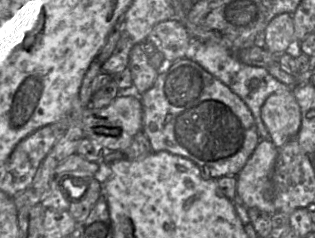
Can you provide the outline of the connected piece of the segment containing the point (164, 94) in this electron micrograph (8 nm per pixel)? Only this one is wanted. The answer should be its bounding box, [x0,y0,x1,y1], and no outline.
[140,57,261,178]

